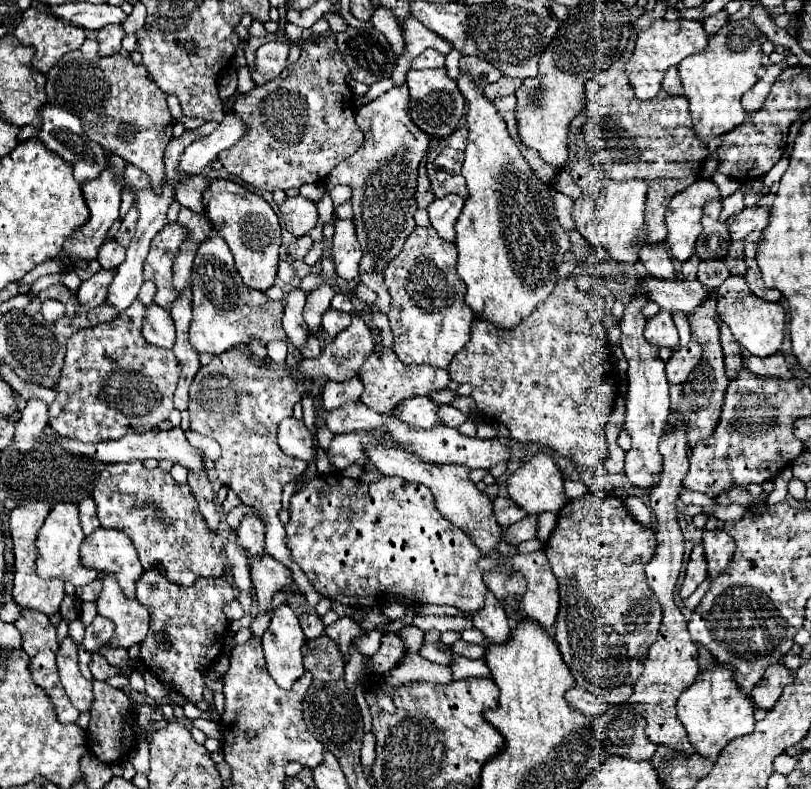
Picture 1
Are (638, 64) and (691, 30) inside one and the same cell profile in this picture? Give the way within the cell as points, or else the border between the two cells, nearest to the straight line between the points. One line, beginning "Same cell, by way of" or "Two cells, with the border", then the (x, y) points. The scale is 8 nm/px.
Same cell, by way of (665, 49)

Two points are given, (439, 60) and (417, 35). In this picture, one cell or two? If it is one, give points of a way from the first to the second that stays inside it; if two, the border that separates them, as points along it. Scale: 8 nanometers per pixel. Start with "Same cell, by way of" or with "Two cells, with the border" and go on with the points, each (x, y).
Two cells, with the border (412, 68), (413, 61), (423, 51), (425, 51), (425, 49), (437, 49), (438, 52), (441, 52), (443, 53), (443, 55), (446, 56)

